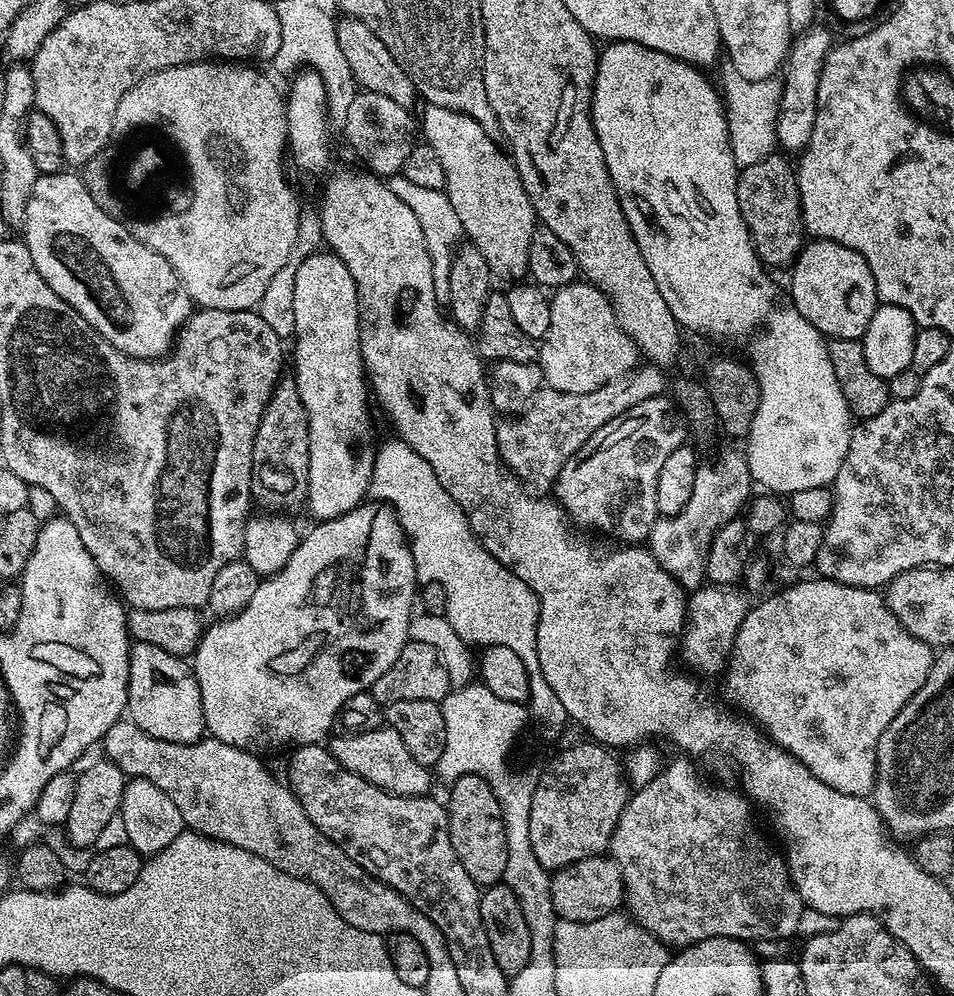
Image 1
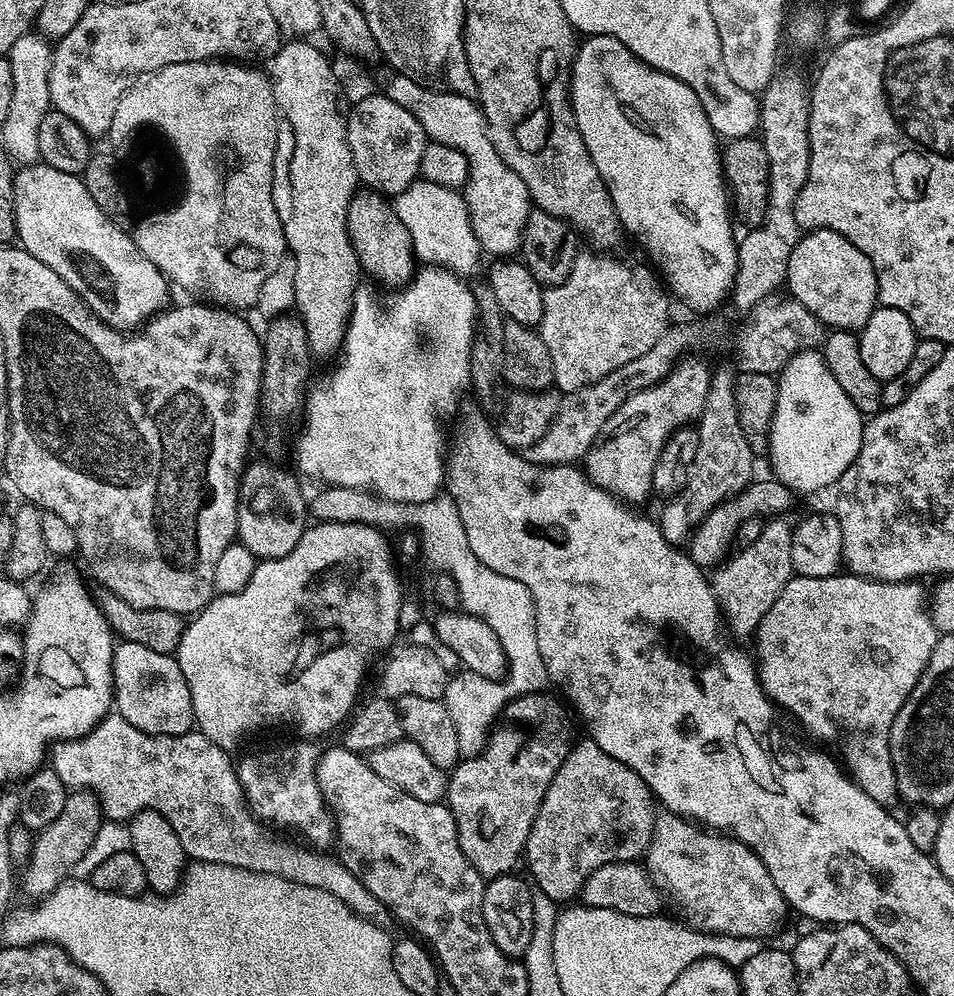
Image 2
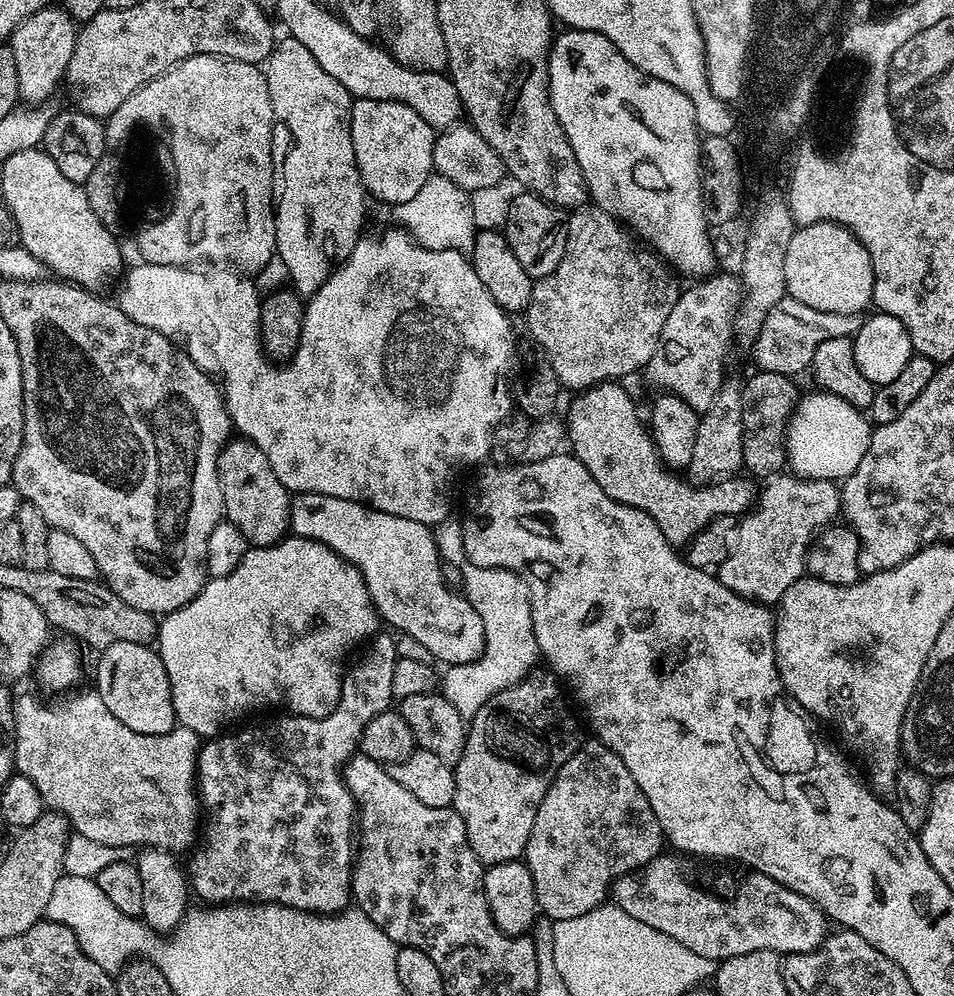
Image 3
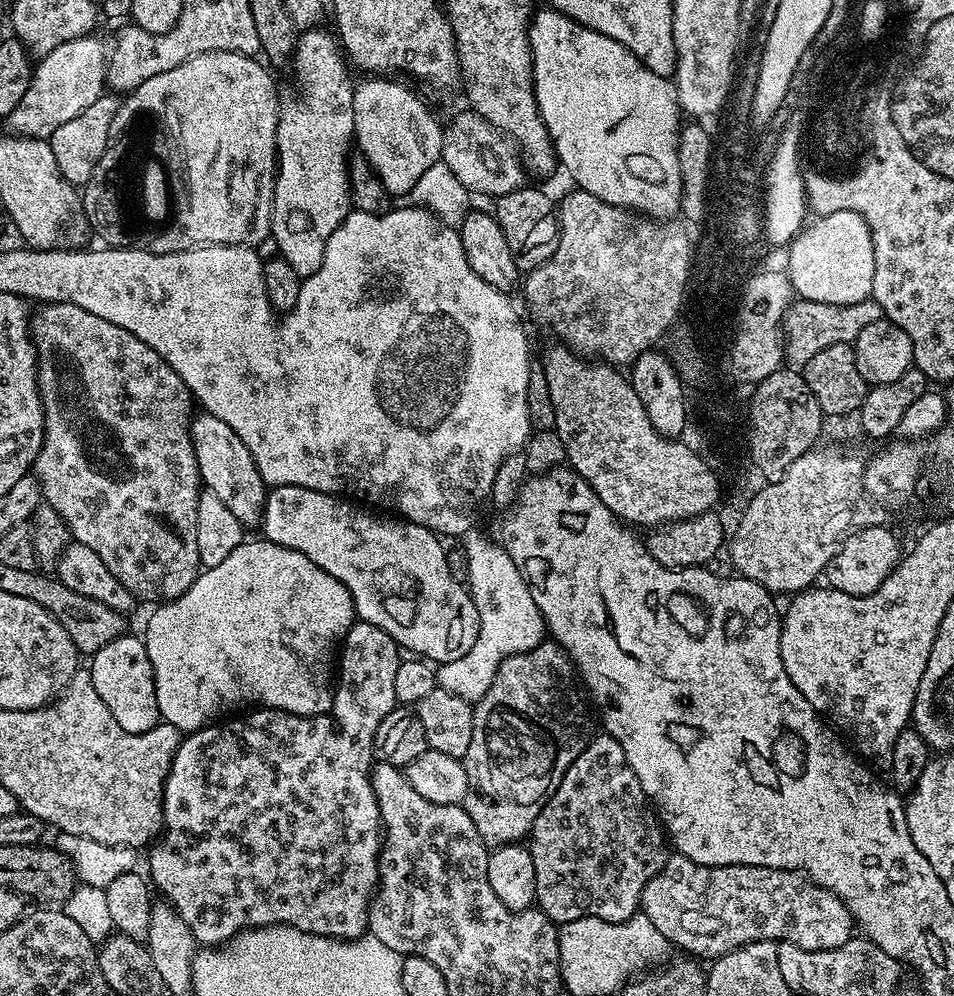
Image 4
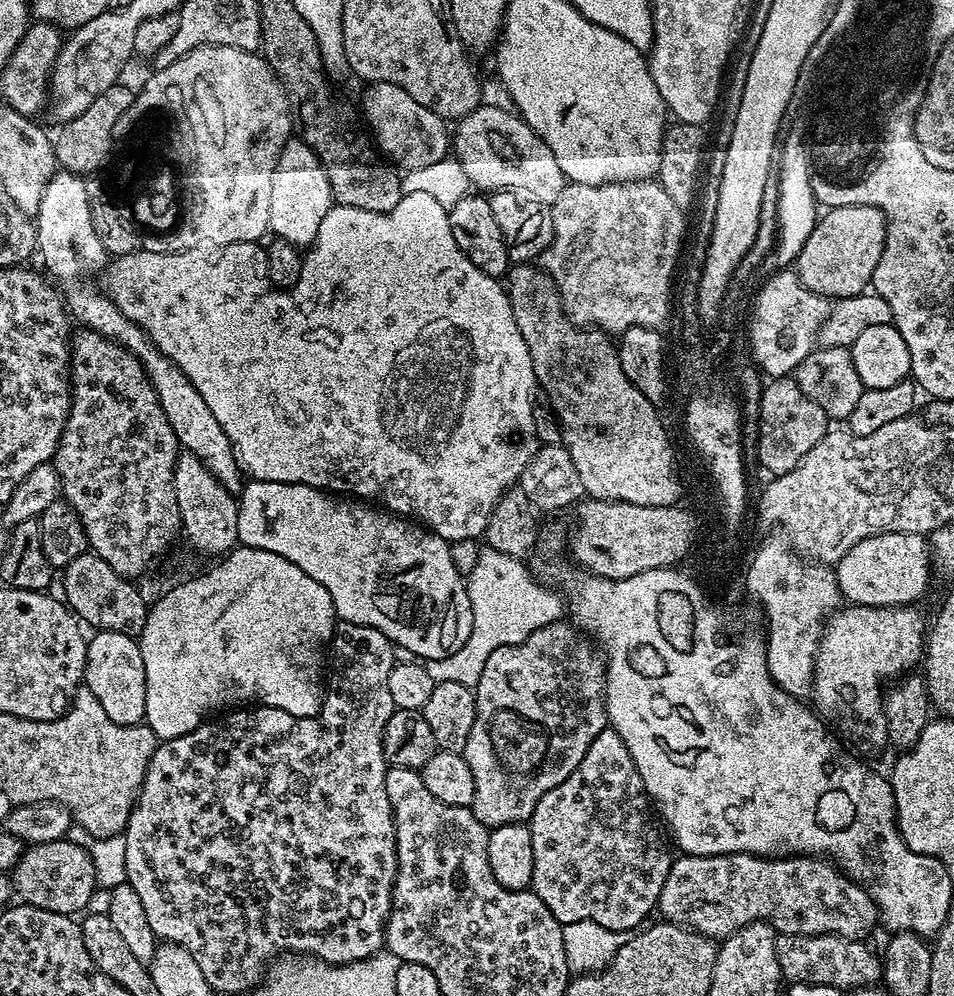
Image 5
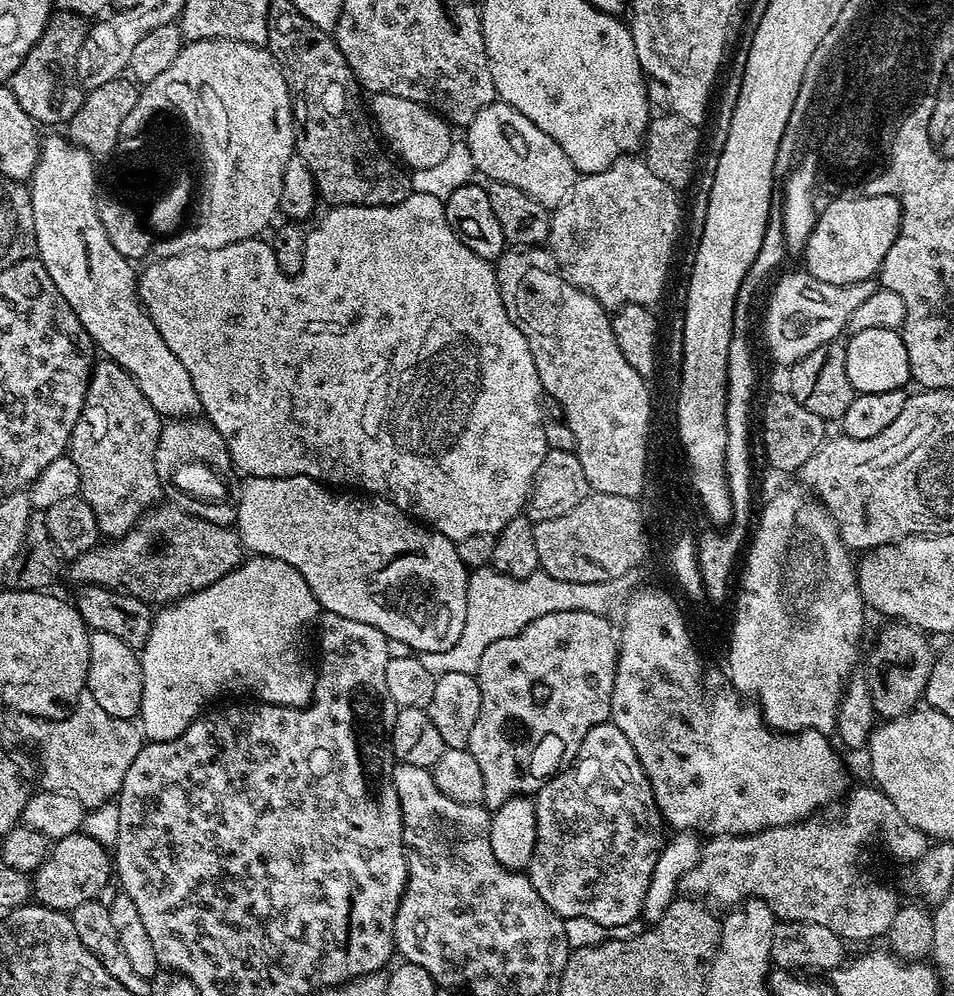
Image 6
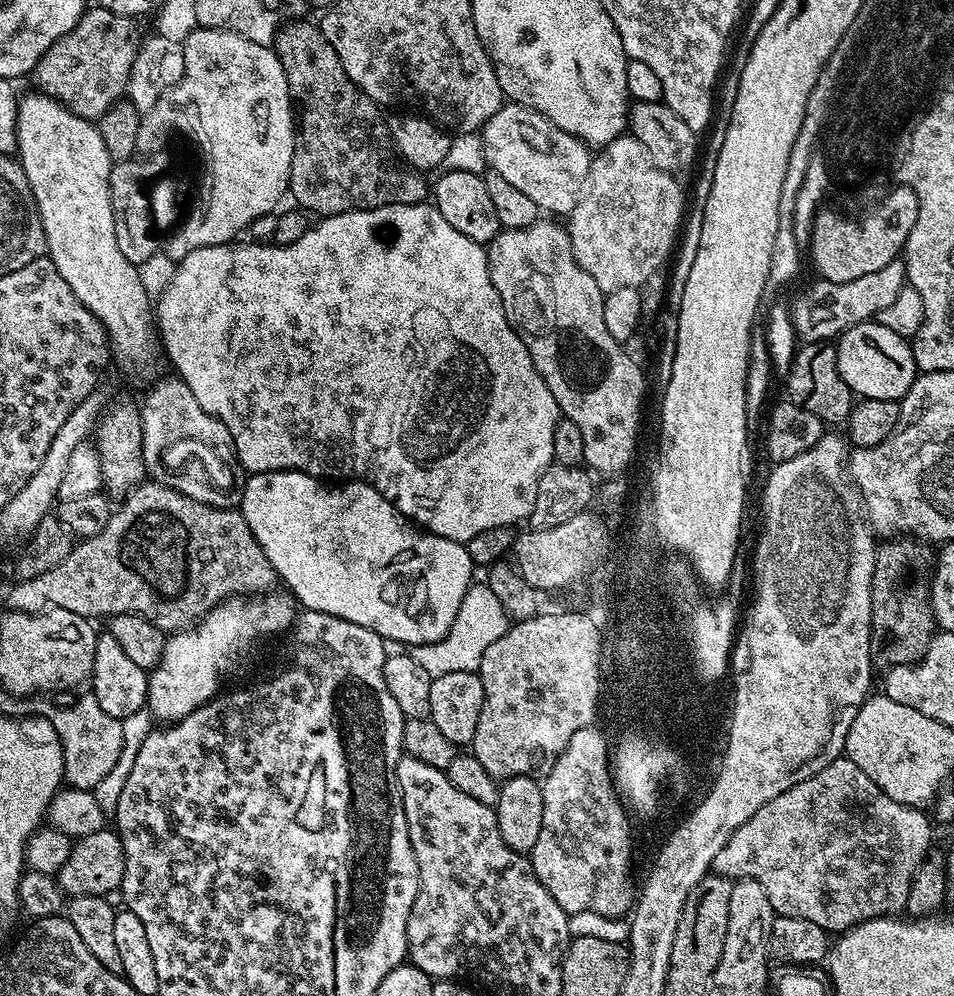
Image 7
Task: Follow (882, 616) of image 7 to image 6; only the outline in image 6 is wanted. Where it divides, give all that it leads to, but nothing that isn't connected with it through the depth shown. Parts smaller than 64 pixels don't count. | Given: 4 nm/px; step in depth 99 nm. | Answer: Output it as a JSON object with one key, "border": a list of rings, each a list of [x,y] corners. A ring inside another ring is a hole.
{"border":[[[888,622],[880,632],[880,637],[876,640],[876,645],[872,648],[872,653],[868,656],[868,693],[872,699],[872,708],[876,711],[877,717],[884,720],[897,720],[899,716],[907,716],[923,701],[924,691],[930,682],[934,655],[932,648],[928,645],[929,637],[921,632],[919,628],[907,622]]]}

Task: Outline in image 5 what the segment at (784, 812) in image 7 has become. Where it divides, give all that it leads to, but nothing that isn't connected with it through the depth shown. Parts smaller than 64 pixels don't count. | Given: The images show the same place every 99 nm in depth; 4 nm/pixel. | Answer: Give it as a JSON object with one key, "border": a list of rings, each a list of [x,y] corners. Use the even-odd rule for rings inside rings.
{"border":[[[735,852],[734,854],[722,854],[721,856],[689,856],[680,854],[673,859],[672,869],[662,886],[658,912],[669,924],[683,924],[691,928],[693,932],[701,932],[703,936],[710,936],[713,940],[723,941],[725,936],[733,936],[736,931],[747,924],[762,923],[768,924],[780,934],[798,934],[799,936],[841,936],[847,940],[858,940],[867,937],[867,932],[872,927],[877,927],[878,913],[876,904],[868,896],[868,891],[859,884],[849,880],[835,864],[819,856],[806,856],[803,854],[784,854],[779,858],[770,856],[752,856],[748,852]]]}

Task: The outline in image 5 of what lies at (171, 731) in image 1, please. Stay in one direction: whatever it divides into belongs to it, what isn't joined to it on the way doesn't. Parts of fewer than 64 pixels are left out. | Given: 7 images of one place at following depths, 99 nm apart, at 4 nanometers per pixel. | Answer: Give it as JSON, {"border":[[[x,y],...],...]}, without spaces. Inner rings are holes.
{"border":[[[97,631],[96,637],[88,640],[88,653],[84,667],[83,683],[98,698],[98,706],[106,710],[106,718],[110,722],[118,722],[122,726],[139,724],[146,714],[146,666],[142,662],[142,650],[139,643],[126,633]]]}

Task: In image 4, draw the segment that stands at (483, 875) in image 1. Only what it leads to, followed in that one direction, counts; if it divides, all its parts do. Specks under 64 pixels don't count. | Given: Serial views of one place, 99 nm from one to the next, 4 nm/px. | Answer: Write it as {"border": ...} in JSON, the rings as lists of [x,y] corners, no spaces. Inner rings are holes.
{"border":[[[548,638],[543,644],[534,646],[534,650],[526,650],[503,660],[490,690],[486,690],[482,699],[475,701],[472,714],[474,734],[470,734],[470,750],[466,750],[463,759],[468,793],[462,806],[470,814],[470,822],[474,822],[482,842],[490,850],[523,841],[531,833],[542,806],[554,790],[558,790],[574,758],[586,750],[594,729],[588,725],[588,712],[580,701],[581,689],[576,681],[577,676],[572,660],[562,646]]]}

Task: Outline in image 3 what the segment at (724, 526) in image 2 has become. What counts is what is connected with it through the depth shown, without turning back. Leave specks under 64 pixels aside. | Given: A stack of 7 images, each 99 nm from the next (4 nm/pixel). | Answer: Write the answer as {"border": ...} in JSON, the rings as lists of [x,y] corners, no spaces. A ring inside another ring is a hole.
{"border":[[[605,382],[583,389],[573,395],[576,397],[566,415],[566,444],[571,455],[577,456],[582,466],[590,470],[594,482],[606,490],[609,498],[650,514],[658,522],[658,530],[674,546],[686,546],[695,533],[701,532],[716,517],[740,518],[755,505],[758,488],[751,479],[717,479],[697,486],[668,468],[657,452],[645,421],[640,421],[640,412],[631,394],[622,385]]]}

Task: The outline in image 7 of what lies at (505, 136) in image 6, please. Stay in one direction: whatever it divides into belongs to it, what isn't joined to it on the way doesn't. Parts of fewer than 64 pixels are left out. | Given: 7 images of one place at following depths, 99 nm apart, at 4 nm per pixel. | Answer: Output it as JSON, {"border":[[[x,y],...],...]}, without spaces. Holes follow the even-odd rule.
{"border":[[[505,103],[483,126],[482,139],[484,141],[484,159],[487,167],[496,172],[510,186],[522,190],[545,213],[561,212],[567,214],[574,210],[576,200],[588,176],[588,167],[592,165],[589,145],[579,140],[577,136],[566,134],[558,126],[554,126],[545,116],[538,114],[533,108],[523,108],[520,104]]]}

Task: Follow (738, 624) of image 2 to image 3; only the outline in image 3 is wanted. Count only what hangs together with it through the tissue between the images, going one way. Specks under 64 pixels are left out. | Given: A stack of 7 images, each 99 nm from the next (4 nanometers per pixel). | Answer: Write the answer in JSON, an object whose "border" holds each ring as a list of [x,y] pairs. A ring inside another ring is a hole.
{"border":[[[795,474],[769,479],[763,486],[765,488],[759,493],[754,507],[739,521],[738,546],[734,554],[720,564],[718,575],[723,584],[734,590],[734,594],[775,606],[779,604],[782,594],[786,594],[786,590],[790,590],[790,586],[805,575],[812,541],[835,521],[832,520],[835,516],[841,515],[840,488],[831,480],[804,480]]]}

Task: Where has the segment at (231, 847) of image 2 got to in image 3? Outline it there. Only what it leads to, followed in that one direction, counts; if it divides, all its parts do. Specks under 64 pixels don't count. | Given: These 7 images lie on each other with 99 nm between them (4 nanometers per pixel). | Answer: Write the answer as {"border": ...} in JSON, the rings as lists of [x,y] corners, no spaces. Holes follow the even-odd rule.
{"border":[[[96,691],[79,692],[72,694],[77,694],[77,696],[70,697],[65,704],[40,704],[40,700],[36,696],[24,696],[21,700],[19,697],[15,701],[11,722],[11,727],[16,728],[16,736],[14,732],[14,743],[12,744],[12,756],[16,759],[15,771],[36,784],[38,793],[51,811],[68,817],[68,823],[71,824],[73,833],[85,835],[91,841],[102,843],[108,847],[135,849],[136,844],[144,844],[140,846],[148,850],[163,850],[173,854],[181,854],[180,852],[184,851],[187,853],[197,843],[198,829],[202,824],[202,805],[196,787],[196,755],[200,753],[201,737],[196,736],[194,730],[179,726],[171,728],[166,734],[138,734],[134,730],[130,730],[130,726],[122,726],[122,722],[118,722],[118,718],[114,718],[114,714],[110,714],[110,710],[106,710],[102,698]]]}

